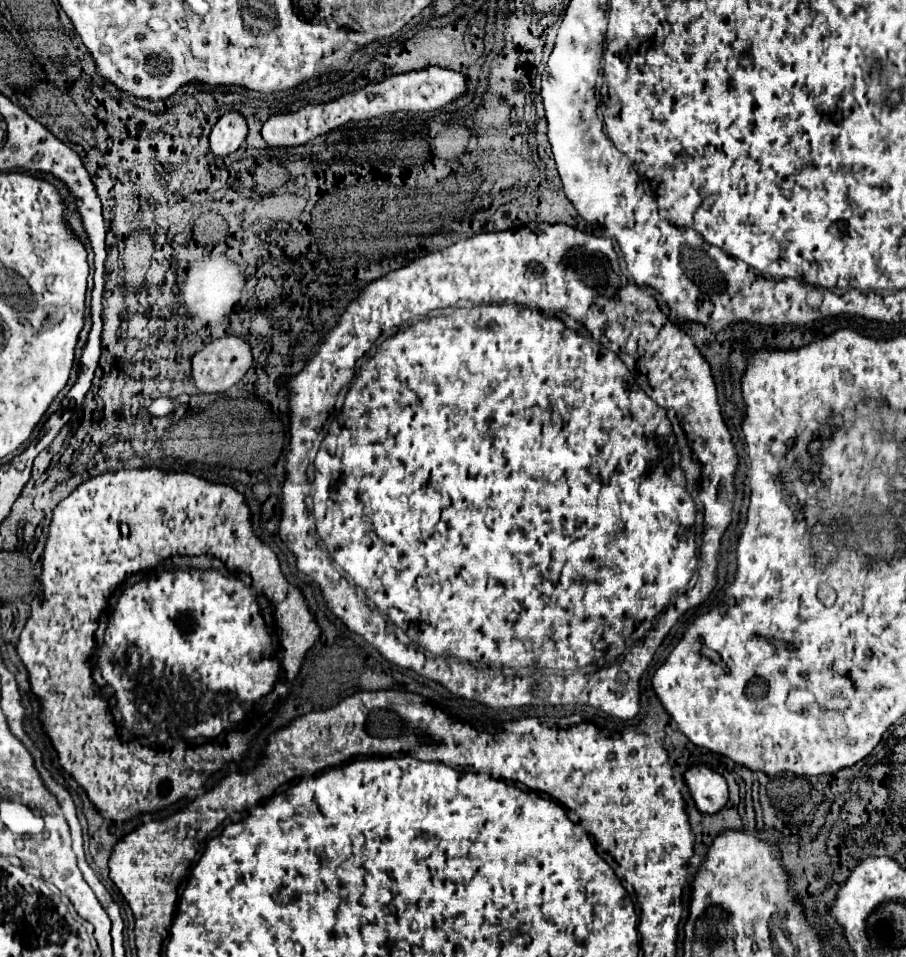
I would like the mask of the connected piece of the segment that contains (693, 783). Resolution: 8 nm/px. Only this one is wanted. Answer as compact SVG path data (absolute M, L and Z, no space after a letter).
M692 766L684 774L684 780L700 812L716 814L726 806L728 786L726 786L726 780L718 772L712 772L706 766Z

